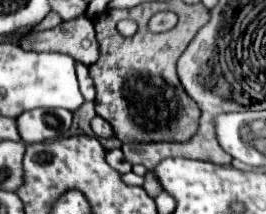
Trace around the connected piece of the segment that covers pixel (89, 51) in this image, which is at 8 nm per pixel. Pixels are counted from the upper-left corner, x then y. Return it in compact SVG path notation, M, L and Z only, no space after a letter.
M79 16L59 24L45 32L31 32L21 40L23 50L33 52L61 52L69 54L85 66L93 66L99 60L99 44L95 40L93 22L87 16Z

